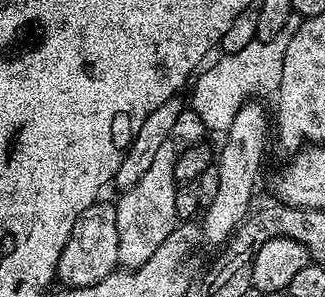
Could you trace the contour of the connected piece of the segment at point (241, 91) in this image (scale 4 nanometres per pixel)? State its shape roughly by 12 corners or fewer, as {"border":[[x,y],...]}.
{"border":[[297,30],[222,53],[193,82],[188,105],[226,134],[247,101],[277,94]]}

